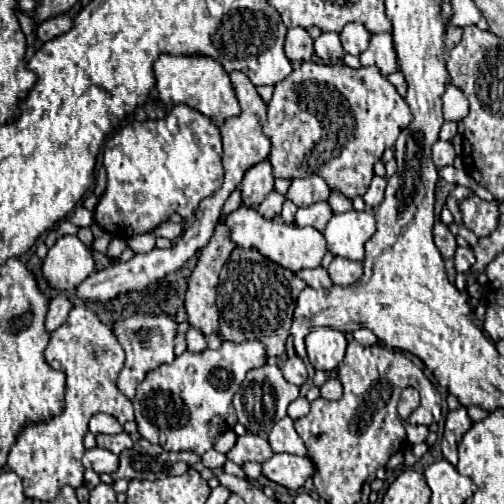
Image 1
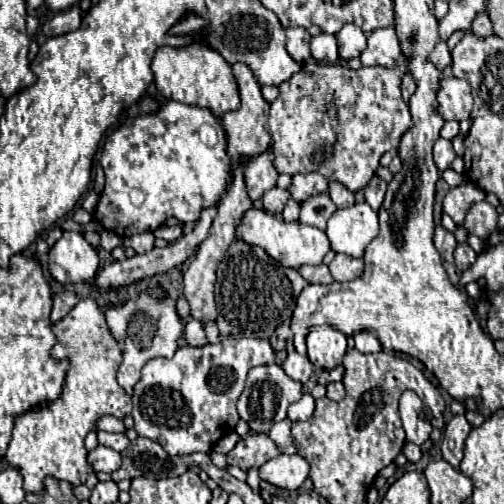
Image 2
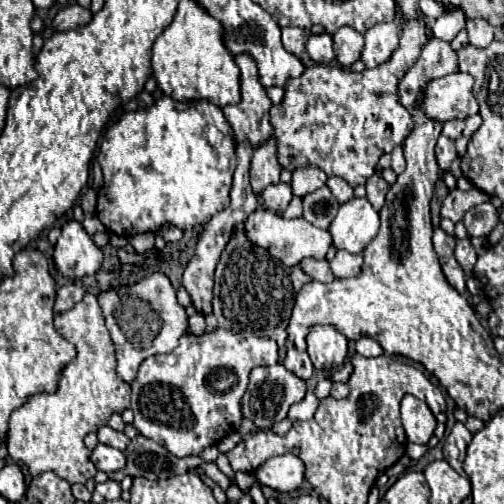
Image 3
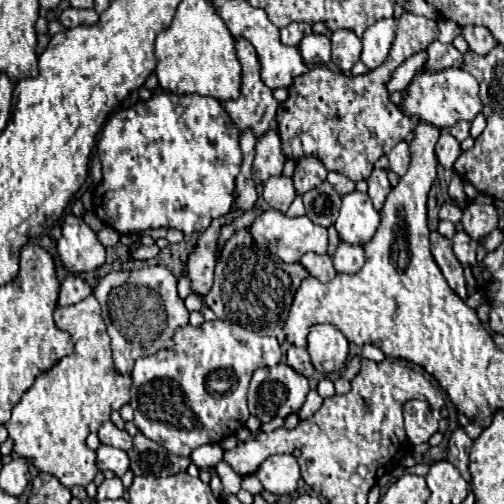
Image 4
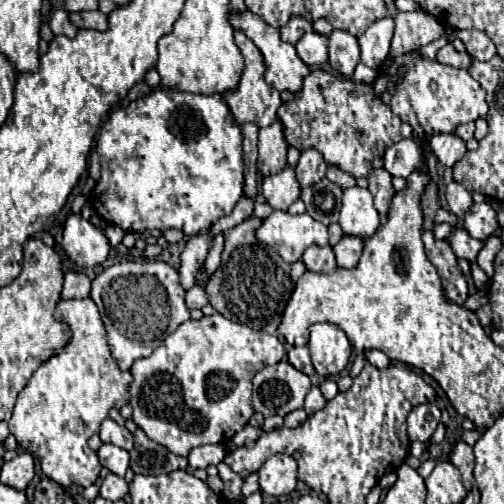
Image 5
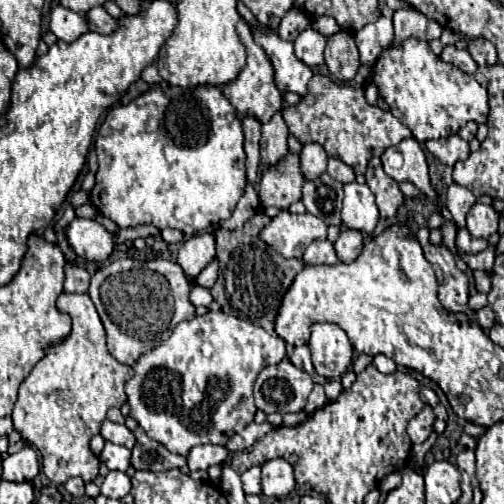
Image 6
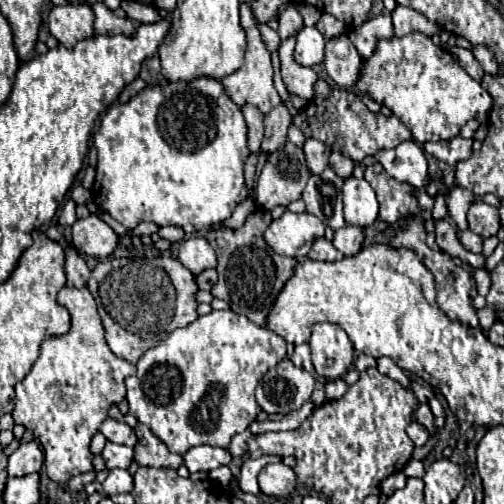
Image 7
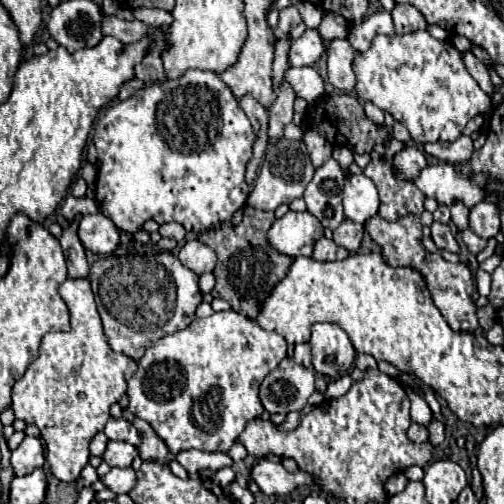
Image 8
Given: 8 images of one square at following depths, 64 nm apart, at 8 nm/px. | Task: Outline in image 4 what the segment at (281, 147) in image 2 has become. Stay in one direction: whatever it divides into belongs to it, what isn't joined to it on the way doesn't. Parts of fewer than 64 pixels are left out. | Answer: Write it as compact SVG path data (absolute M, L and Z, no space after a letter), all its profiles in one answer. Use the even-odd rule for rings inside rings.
M404 12L398 20L394 46L378 68L362 76L346 76L340 70L316 66L298 76L288 88L288 100L278 106L276 124L286 158L300 160L302 156L316 156L328 172L338 172L352 182L368 180L374 162L388 154L398 142L408 140L414 132L414 122L392 100L386 84L394 70L410 56L426 50L436 38L436 20Z

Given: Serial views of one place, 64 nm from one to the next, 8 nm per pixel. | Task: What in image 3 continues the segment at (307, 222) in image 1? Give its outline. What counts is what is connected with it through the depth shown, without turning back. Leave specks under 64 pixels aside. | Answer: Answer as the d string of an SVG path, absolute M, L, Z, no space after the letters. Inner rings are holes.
M328 186L314 190L312 194L308 194L304 198L304 214L302 218L308 220L310 224L326 230L330 226L330 222L334 220L336 212L338 212L338 202L332 196L332 192L328 190Z

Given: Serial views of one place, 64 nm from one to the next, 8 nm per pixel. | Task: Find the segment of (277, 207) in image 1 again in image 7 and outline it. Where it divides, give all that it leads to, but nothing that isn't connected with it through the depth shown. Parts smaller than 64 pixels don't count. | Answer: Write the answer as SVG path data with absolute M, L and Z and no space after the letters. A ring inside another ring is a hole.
M286 142L286 146L268 156L256 182L256 204L264 210L288 206L302 196L310 178L302 148Z

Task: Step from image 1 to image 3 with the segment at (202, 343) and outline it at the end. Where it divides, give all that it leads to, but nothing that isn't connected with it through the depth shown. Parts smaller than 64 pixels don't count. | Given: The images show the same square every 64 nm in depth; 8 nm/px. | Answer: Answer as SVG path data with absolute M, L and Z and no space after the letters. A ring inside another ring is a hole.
M194 314L190 320L188 320L188 334L192 334L192 336L202 336L202 332L204 332L204 318L200 316L200 314Z

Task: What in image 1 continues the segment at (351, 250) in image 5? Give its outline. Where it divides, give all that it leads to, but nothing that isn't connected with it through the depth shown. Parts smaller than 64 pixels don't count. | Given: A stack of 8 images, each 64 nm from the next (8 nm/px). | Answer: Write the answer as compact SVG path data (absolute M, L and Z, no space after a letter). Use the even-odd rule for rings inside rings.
M336 256L328 266L328 274L336 286L350 286L362 276L362 264Z

